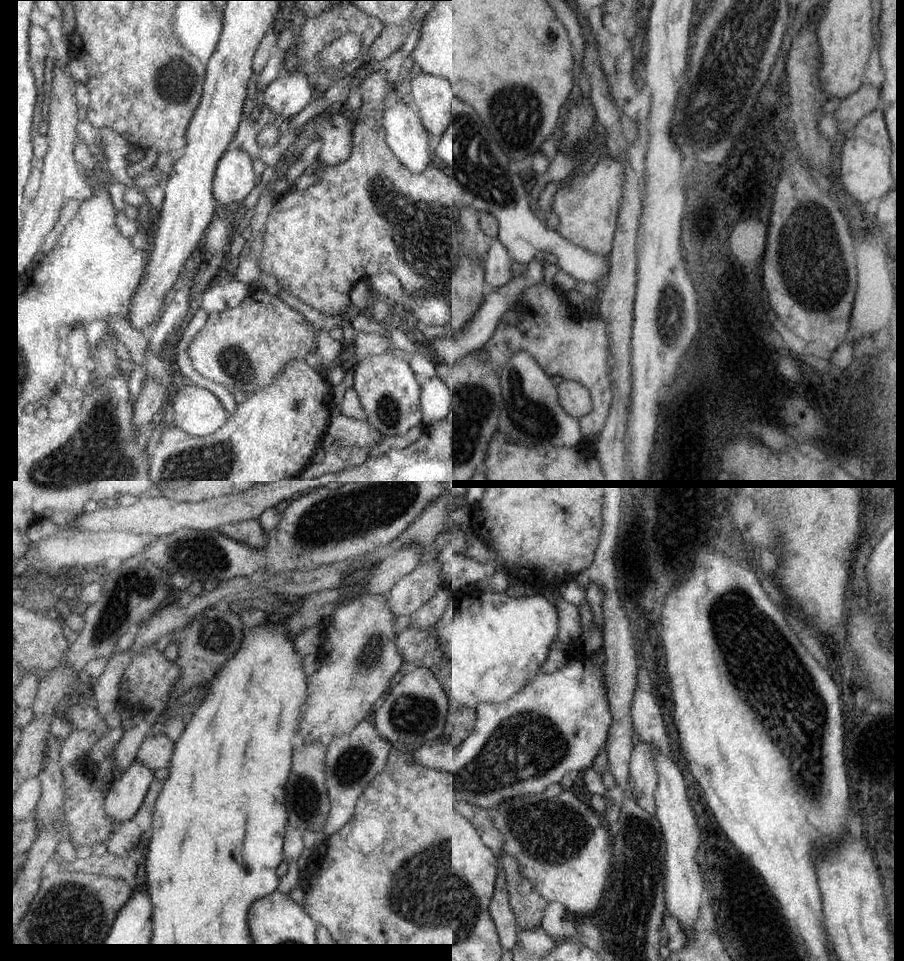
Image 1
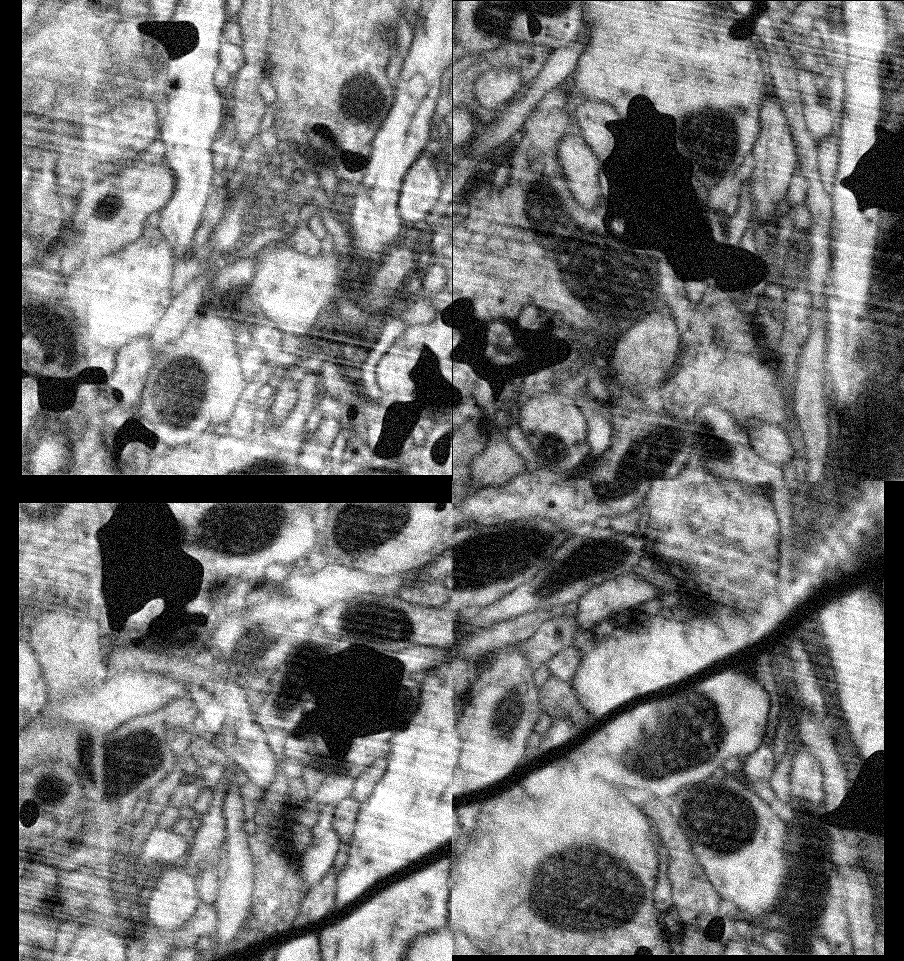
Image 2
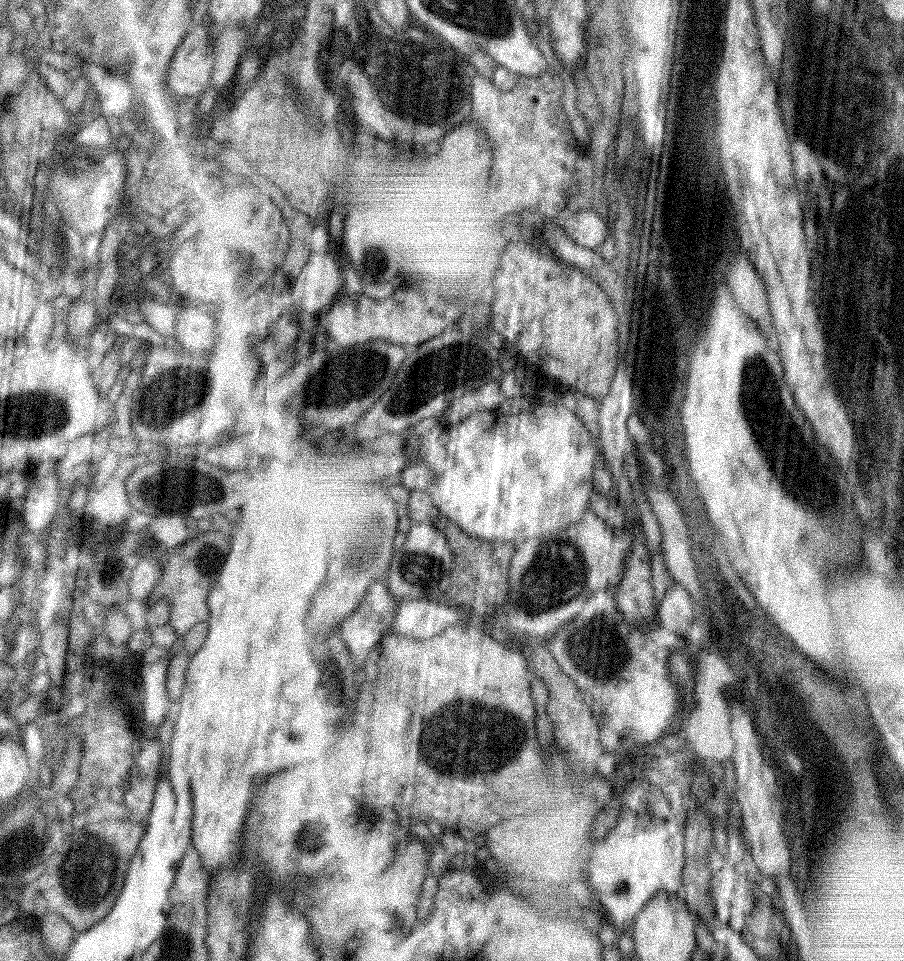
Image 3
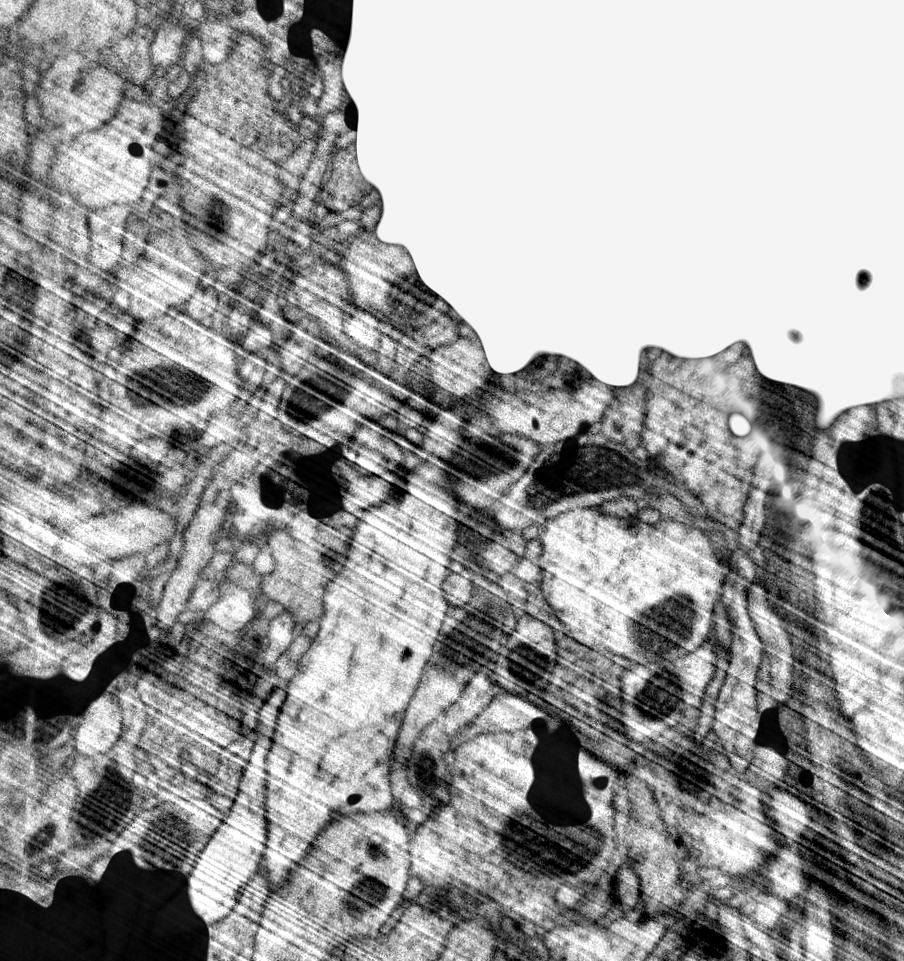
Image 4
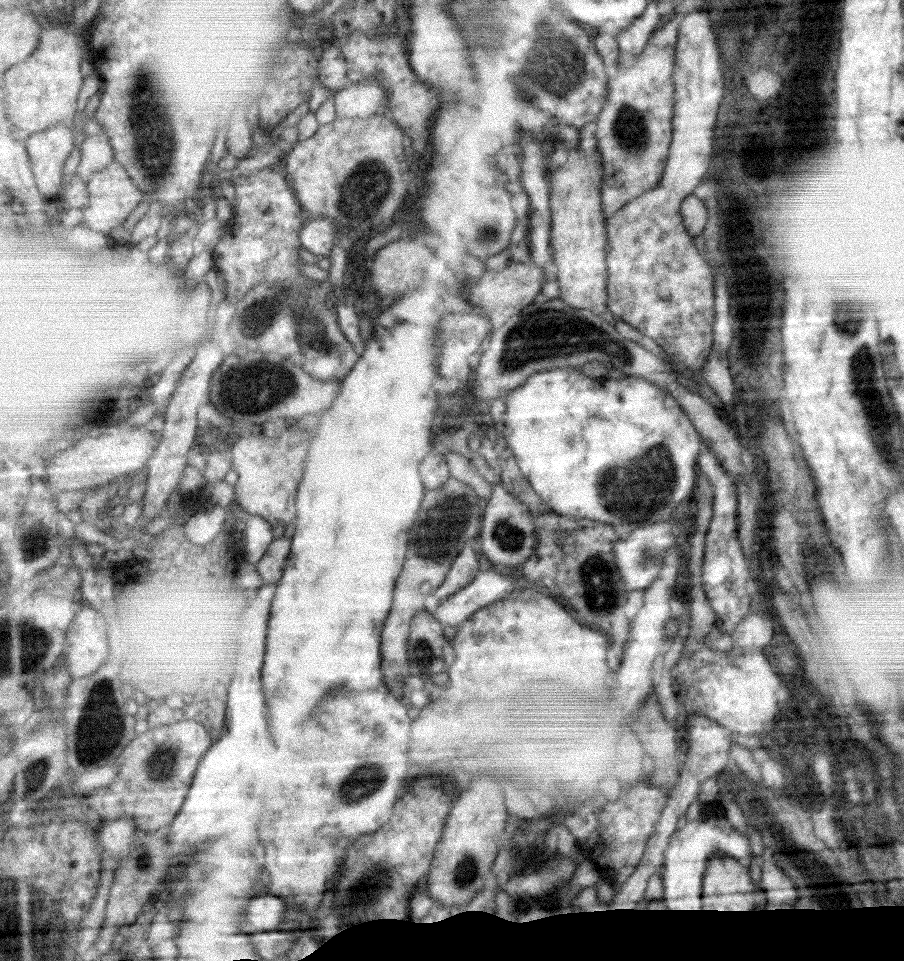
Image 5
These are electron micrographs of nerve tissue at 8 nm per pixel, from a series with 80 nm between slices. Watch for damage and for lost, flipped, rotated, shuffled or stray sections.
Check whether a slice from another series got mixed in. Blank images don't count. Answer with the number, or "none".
none

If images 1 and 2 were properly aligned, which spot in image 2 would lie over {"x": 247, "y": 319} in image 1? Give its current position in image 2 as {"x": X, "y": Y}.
{"x": 431, "y": 338}

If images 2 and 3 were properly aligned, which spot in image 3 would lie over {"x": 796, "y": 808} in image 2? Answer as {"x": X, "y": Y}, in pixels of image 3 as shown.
{"x": 670, "y": 631}

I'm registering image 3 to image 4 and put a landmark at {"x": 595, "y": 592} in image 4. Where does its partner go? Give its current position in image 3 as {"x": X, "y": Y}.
{"x": 476, "y": 488}

